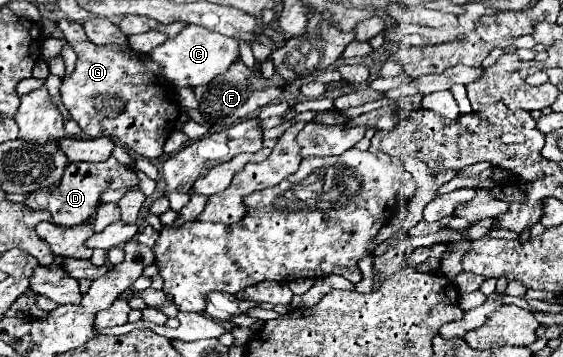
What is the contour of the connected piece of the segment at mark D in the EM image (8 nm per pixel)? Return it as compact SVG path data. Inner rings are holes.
M109 157L103 163L69 163L59 185L53 191L33 191L27 195L25 205L33 209L45 209L51 213L51 223L57 223L61 227L75 227L81 223L87 223L101 199L101 193L105 189L121 189L129 185L139 185L139 179L133 169L123 167L115 157Z

